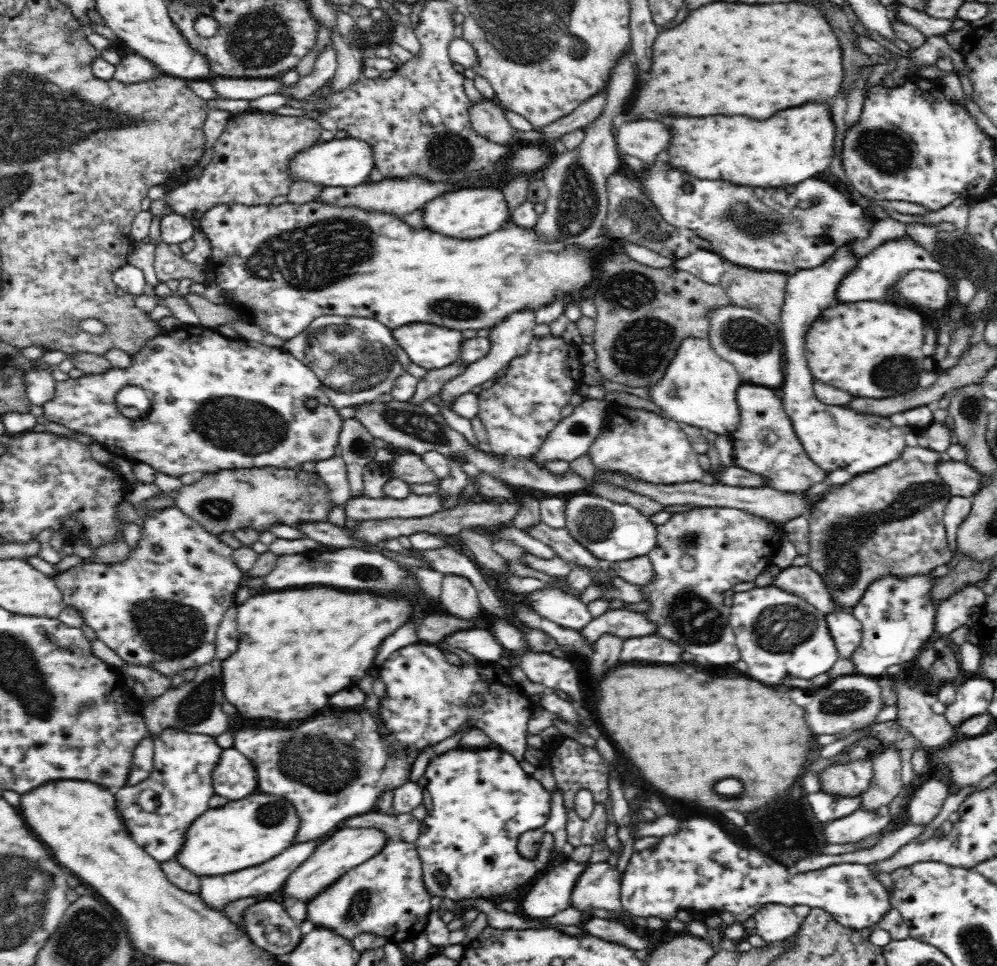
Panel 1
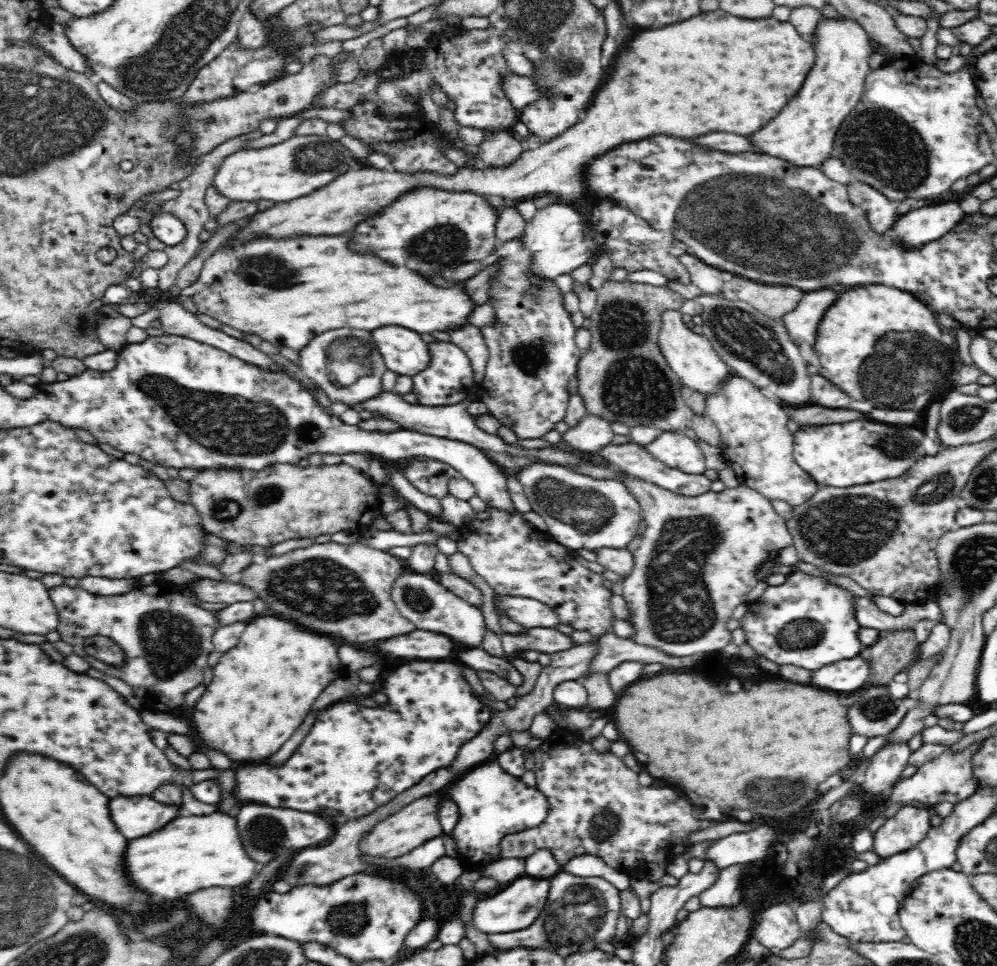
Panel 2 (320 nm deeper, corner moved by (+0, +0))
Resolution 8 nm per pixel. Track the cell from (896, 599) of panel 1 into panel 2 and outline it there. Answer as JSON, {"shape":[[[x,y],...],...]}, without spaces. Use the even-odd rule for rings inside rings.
{"shape":[[[856,655],[852,660],[842,660],[838,664],[830,664],[826,668],[818,668],[812,672],[812,684],[844,692],[865,686],[868,678],[870,665],[860,655]]]}

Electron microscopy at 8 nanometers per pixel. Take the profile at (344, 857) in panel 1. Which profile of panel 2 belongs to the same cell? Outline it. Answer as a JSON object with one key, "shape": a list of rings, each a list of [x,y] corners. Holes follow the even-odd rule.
{"shape":[[[438,794],[419,798],[386,820],[374,825],[374,828],[371,828],[369,833],[366,833],[359,842],[360,854],[376,856],[376,858],[396,858],[410,853],[411,850],[428,842],[428,840],[441,837],[444,832],[439,819],[439,806],[443,798]]]}

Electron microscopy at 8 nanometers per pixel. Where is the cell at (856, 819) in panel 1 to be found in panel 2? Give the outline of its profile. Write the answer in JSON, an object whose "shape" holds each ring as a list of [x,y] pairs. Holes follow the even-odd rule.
{"shape":[[[972,743],[967,749],[960,753],[948,751],[940,753],[934,760],[924,763],[913,776],[900,781],[887,795],[887,803],[891,805],[896,802],[910,802],[918,800],[926,807],[938,802],[951,802],[956,804],[976,791],[976,781],[972,777],[972,754],[978,750],[978,743]]]}

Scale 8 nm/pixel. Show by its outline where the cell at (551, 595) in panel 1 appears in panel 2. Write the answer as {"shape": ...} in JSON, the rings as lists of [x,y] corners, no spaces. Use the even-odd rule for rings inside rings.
{"shape":[[[496,595],[492,605],[498,618],[506,617],[525,629],[554,628],[559,623],[554,609],[532,598]]]}

